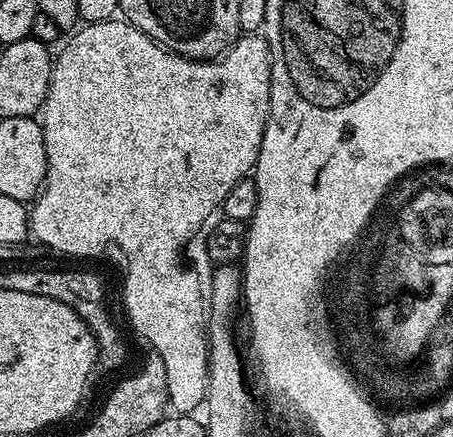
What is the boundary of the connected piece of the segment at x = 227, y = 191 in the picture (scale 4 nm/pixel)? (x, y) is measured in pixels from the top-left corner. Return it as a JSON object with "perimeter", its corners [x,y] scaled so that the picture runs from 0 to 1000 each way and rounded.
{"perimeter":[[[247,46],[243,50],[203,50],[199,55],[183,55],[172,62],[155,80],[157,89],[139,105],[139,117],[132,124],[124,121],[117,133],[117,149],[113,156],[113,181],[108,183],[108,201],[104,217],[95,231],[95,249],[91,254],[91,286],[95,291],[95,309],[99,311],[99,357],[104,359],[104,407],[95,416],[95,432],[86,437],[82,451],[75,455],[73,469],[64,481],[64,526],[73,538],[75,551],[86,563],[106,572],[124,572],[130,581],[150,581],[157,590],[219,590],[234,572],[245,572],[256,563],[263,570],[263,581],[272,588],[272,600],[280,606],[280,629],[272,636],[272,700],[280,707],[280,728],[289,735],[289,746],[318,773],[320,780],[333,789],[331,799],[347,815],[355,815],[355,833],[364,833],[364,870],[369,872],[369,927],[386,947],[417,947],[428,950],[430,936],[446,931],[457,915],[457,794],[461,789],[461,755],[453,744],[448,746],[448,719],[453,728],[453,654],[439,648],[439,636],[422,618],[411,618],[408,611],[395,602],[395,579],[404,572],[404,561],[437,531],[446,529],[459,515],[457,497],[499,458],[510,444],[510,432],[534,412],[536,405],[552,400],[563,387],[563,368],[572,355],[576,339],[576,320],[585,302],[585,284],[594,265],[594,229],[598,227],[598,112],[589,98],[587,85],[578,76],[565,73],[561,78],[536,78],[519,89],[519,103],[508,114],[497,117],[488,126],[488,137],[442,137],[435,133],[411,133],[397,124],[386,124],[380,114],[366,114],[362,105],[340,96],[320,73],[311,73],[302,62],[289,57],[278,46]]]}

